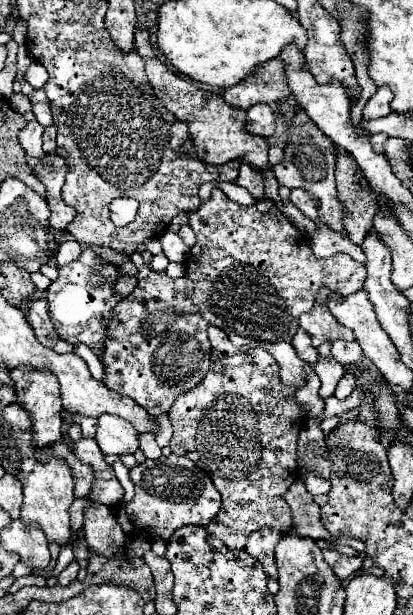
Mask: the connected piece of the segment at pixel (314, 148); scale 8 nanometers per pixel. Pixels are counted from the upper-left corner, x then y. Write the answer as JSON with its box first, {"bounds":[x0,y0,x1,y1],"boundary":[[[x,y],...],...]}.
{"bounds":[275,112,347,236],"boundary":[[[303,112],[297,118],[297,124],[293,124],[293,132],[289,138],[289,144],[285,148],[285,162],[277,164],[275,176],[279,180],[279,184],[287,186],[287,188],[303,188],[305,192],[309,192],[317,202],[319,202],[319,218],[337,234],[347,236],[347,230],[343,228],[343,220],[345,220],[345,208],[341,206],[343,202],[337,196],[335,190],[335,158],[331,152],[331,140],[313,124],[313,120]]]}

